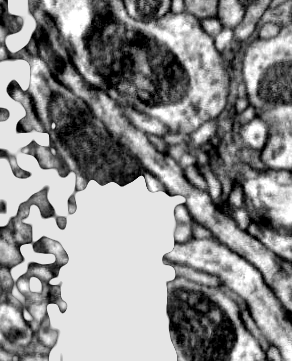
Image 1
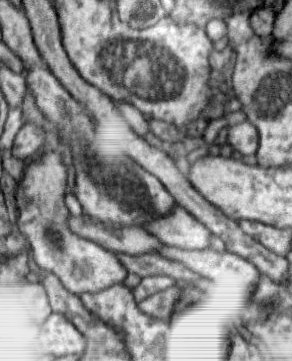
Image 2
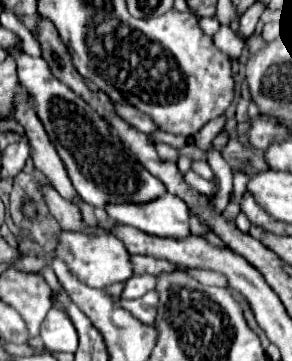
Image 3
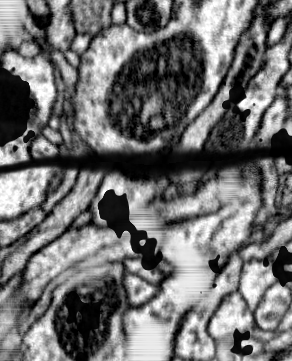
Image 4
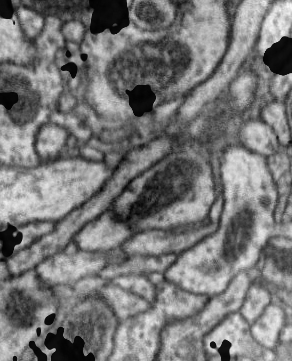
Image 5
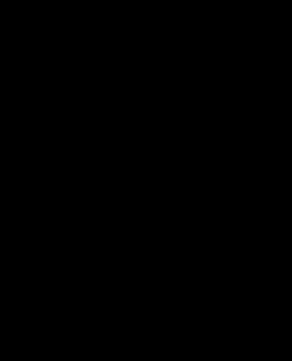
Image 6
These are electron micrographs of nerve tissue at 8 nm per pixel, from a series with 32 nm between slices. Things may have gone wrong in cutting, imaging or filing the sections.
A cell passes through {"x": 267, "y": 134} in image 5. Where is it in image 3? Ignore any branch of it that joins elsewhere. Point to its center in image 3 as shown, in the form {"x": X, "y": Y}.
{"x": 15, "y": 155}

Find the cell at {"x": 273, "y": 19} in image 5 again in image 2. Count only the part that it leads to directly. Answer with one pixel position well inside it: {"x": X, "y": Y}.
{"x": 113, "y": 190}

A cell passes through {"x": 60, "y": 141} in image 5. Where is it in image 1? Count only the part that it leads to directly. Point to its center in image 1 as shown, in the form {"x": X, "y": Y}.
{"x": 253, "y": 134}

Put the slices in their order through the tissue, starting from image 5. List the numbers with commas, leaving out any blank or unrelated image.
5, 2, 4, 1, 3

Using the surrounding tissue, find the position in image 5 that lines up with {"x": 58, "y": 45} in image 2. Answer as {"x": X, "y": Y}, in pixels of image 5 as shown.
{"x": 233, "y": 45}

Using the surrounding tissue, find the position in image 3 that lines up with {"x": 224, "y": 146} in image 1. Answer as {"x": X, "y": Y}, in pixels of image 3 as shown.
{"x": 224, "y": 146}

